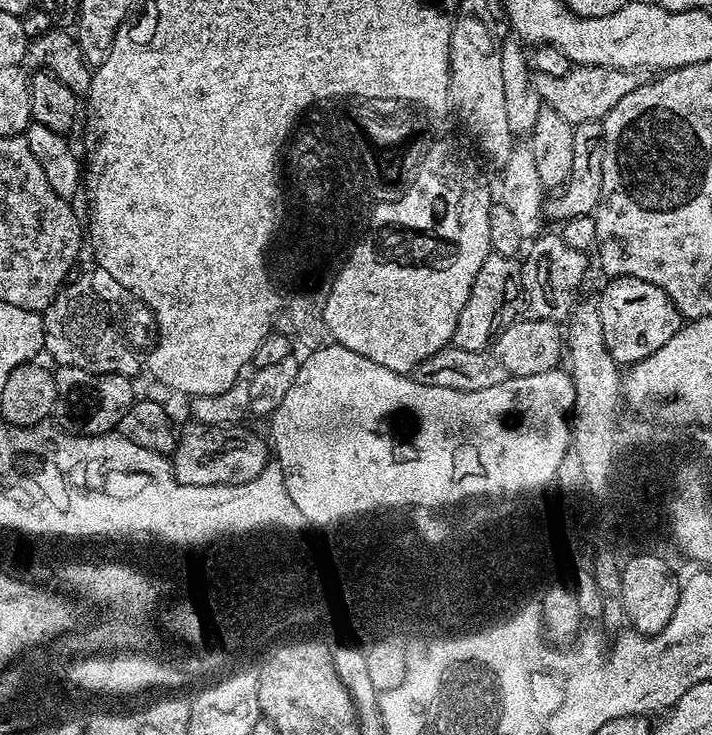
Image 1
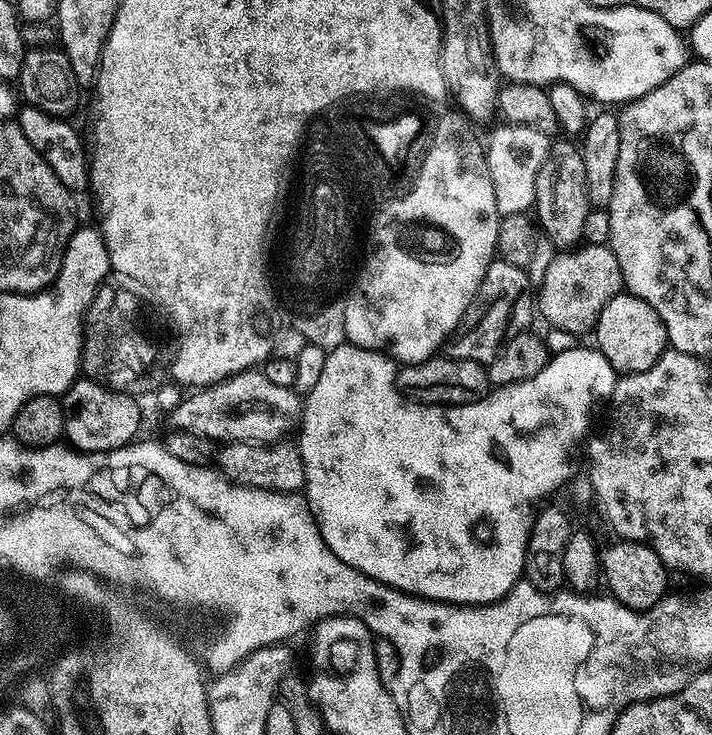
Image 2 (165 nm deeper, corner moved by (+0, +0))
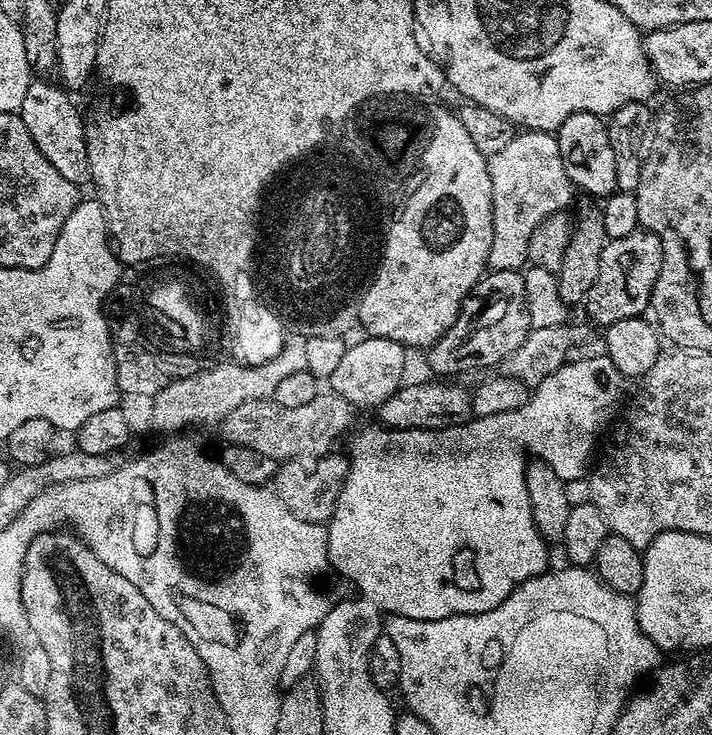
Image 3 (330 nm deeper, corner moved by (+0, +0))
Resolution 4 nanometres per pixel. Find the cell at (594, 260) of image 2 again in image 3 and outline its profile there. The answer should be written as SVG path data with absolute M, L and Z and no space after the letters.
M637 230L626 238L609 240L602 250L598 278L594 278L594 286L590 286L588 298L582 305L583 311L588 311L587 319L593 325L607 326L622 318L643 317L652 303L652 291L663 261L664 251L660 240L652 232Z

